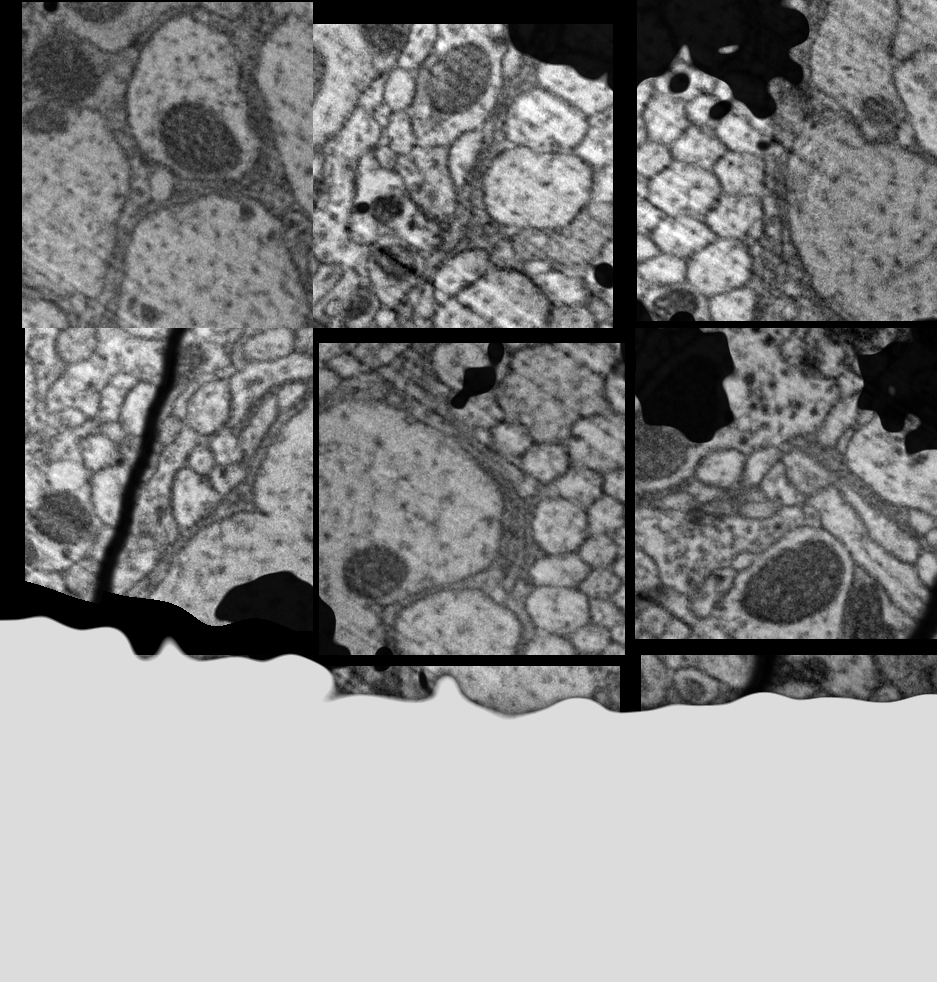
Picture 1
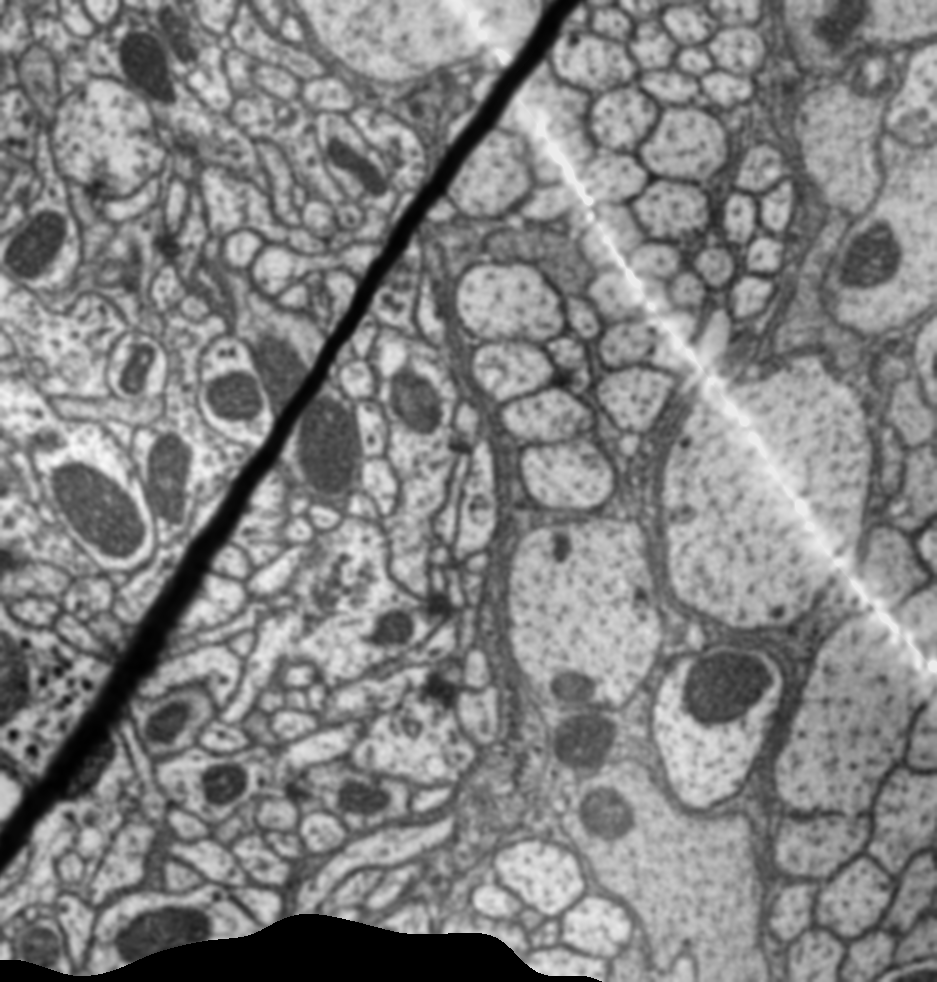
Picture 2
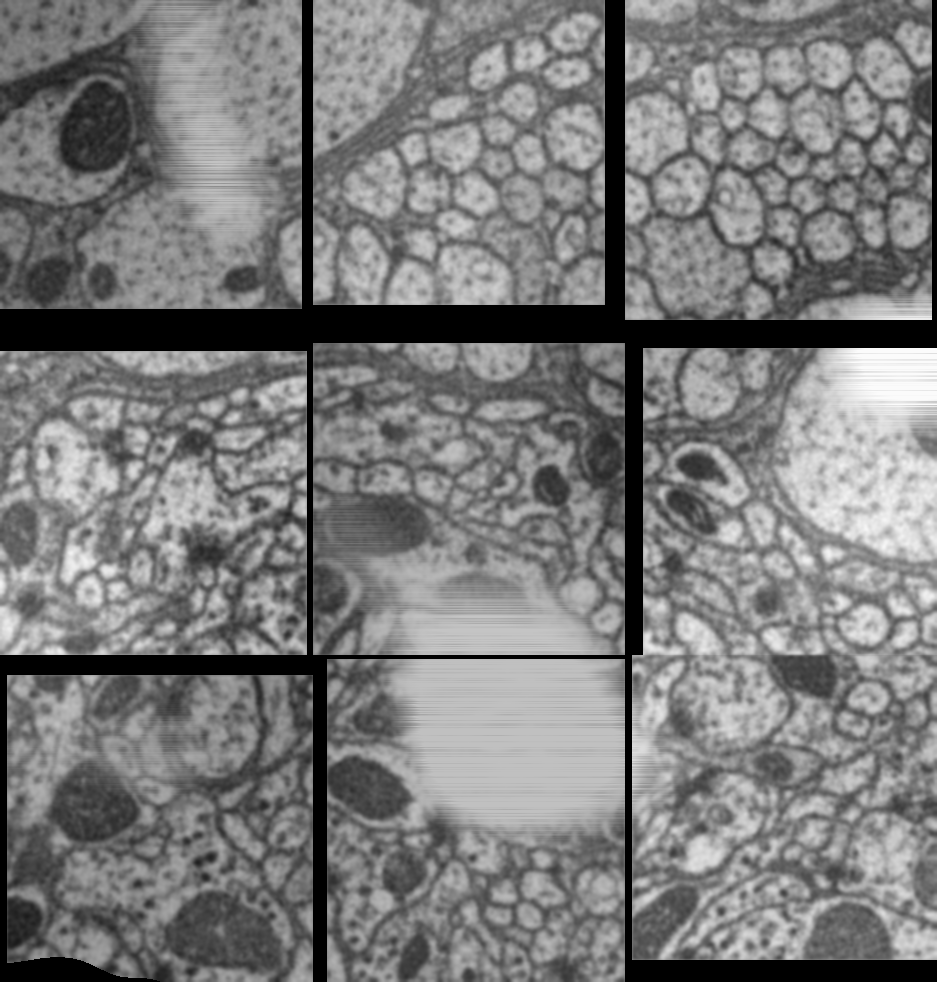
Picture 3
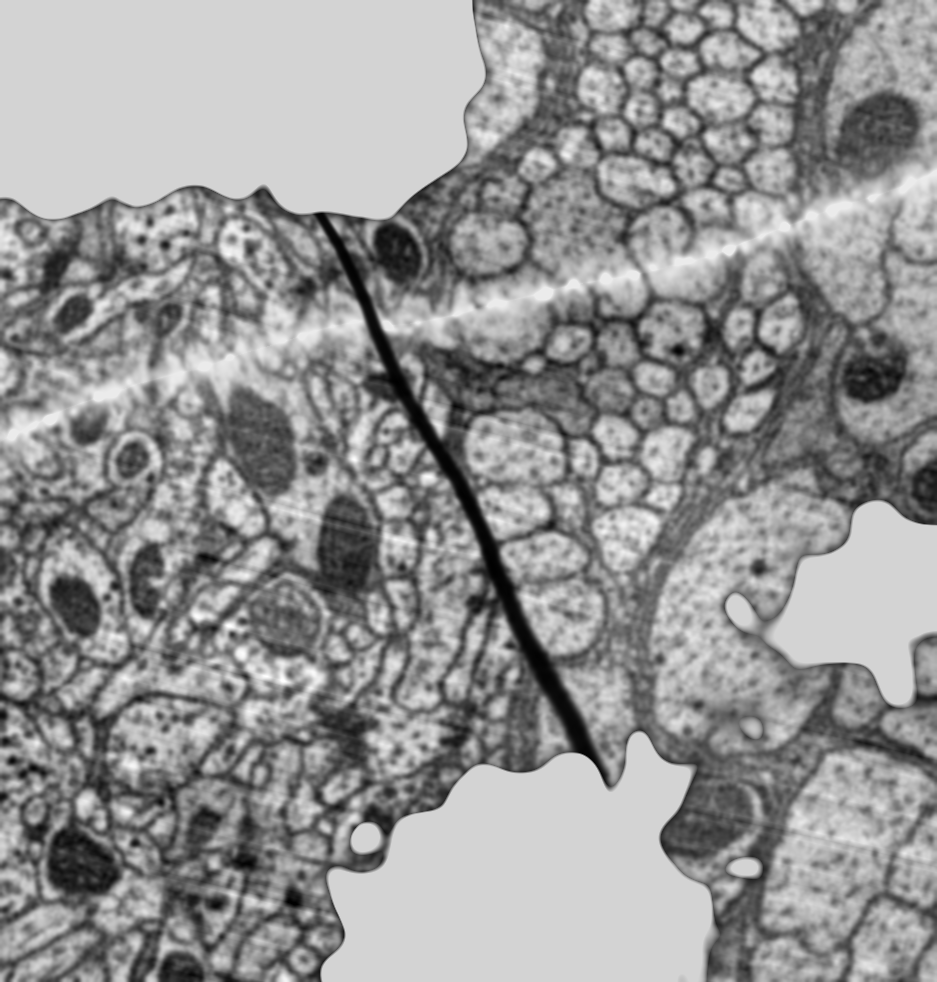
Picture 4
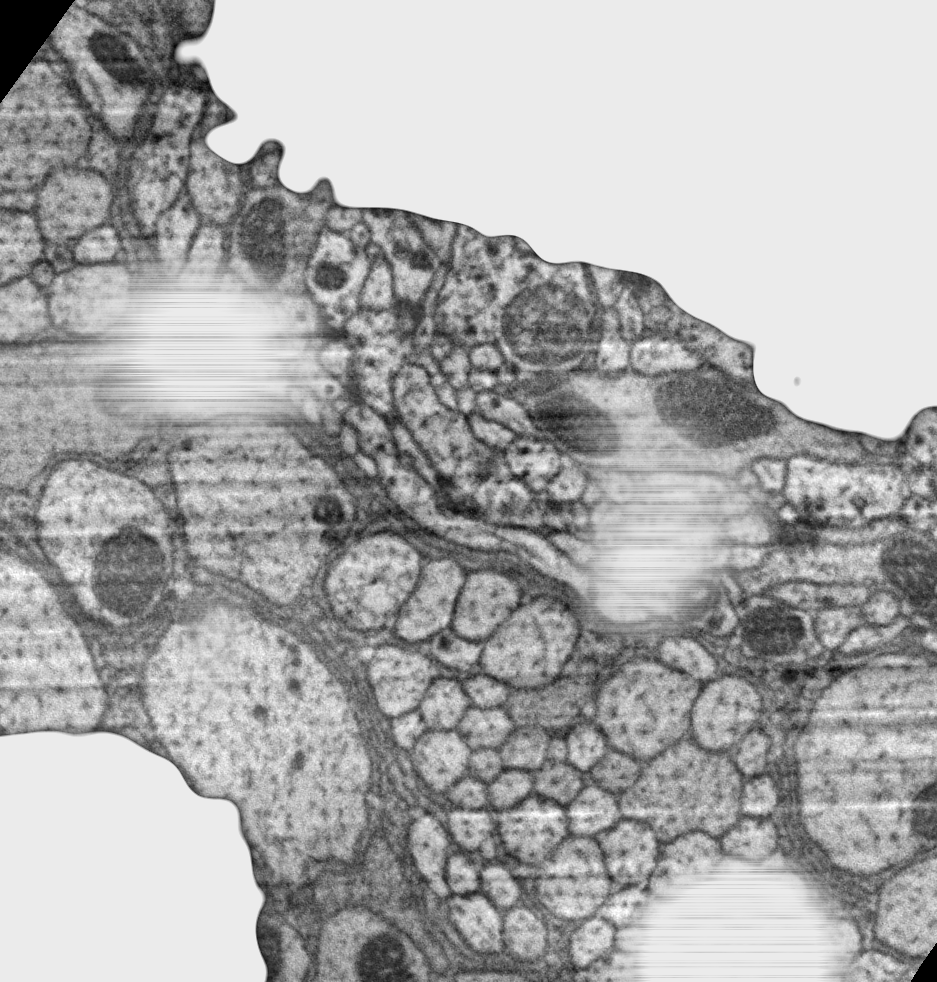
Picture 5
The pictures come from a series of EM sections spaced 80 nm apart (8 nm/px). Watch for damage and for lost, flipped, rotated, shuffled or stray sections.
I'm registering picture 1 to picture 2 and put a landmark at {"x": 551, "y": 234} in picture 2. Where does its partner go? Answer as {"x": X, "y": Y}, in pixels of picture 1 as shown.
{"x": 580, "y": 260}

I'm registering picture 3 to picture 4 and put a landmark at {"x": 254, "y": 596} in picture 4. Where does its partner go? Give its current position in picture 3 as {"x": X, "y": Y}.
{"x": 347, "y": 621}

